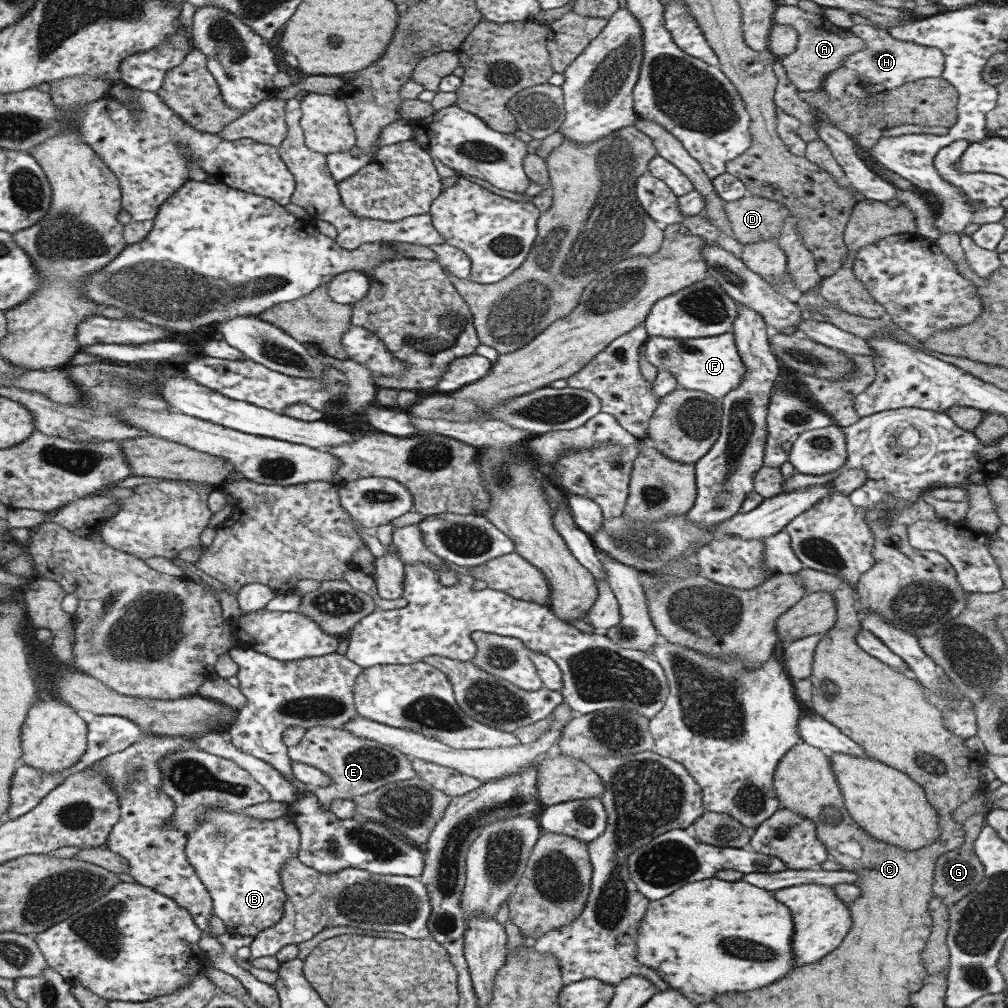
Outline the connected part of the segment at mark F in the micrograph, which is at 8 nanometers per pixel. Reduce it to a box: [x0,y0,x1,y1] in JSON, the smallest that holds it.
[643,333,747,400]

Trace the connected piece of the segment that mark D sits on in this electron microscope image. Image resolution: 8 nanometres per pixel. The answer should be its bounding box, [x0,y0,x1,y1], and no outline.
[725,194,790,246]

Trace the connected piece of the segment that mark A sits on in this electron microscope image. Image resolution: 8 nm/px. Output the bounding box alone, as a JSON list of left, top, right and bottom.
[773,4,865,91]

